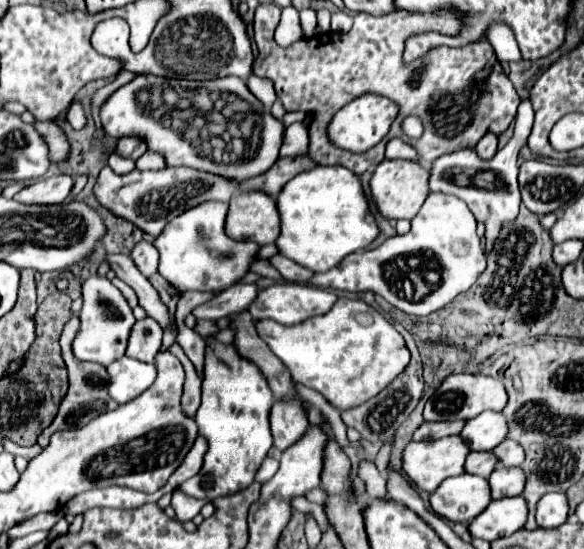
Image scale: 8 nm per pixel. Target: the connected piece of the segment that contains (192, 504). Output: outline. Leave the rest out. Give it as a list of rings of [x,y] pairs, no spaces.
[[[176,490],[174,496],[172,496],[172,508],[174,508],[176,518],[178,518],[180,522],[184,522],[184,520],[192,520],[192,518],[200,512],[200,508],[207,502],[209,501],[190,498],[190,496],[182,494],[182,490]]]

